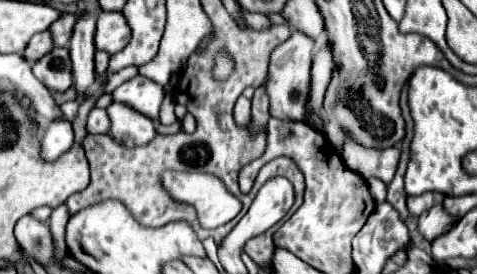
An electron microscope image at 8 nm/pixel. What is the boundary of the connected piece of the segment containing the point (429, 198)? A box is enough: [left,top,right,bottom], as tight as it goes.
[407,193,445,215]

